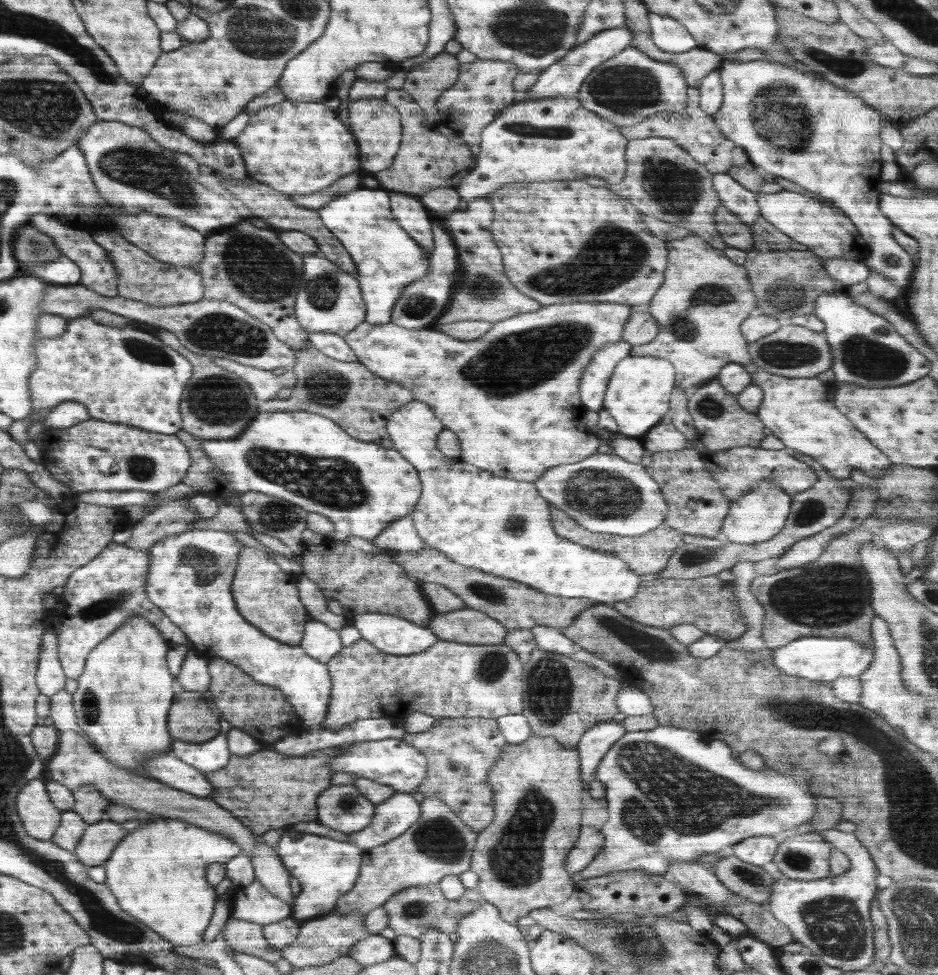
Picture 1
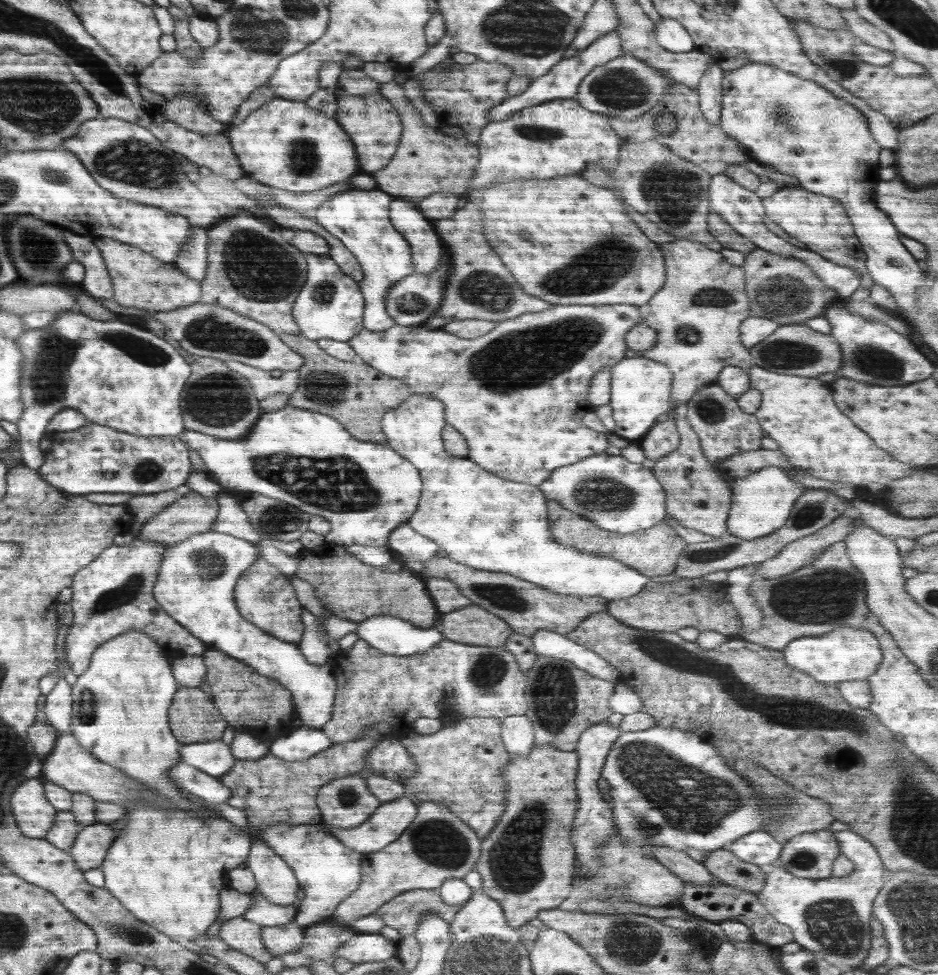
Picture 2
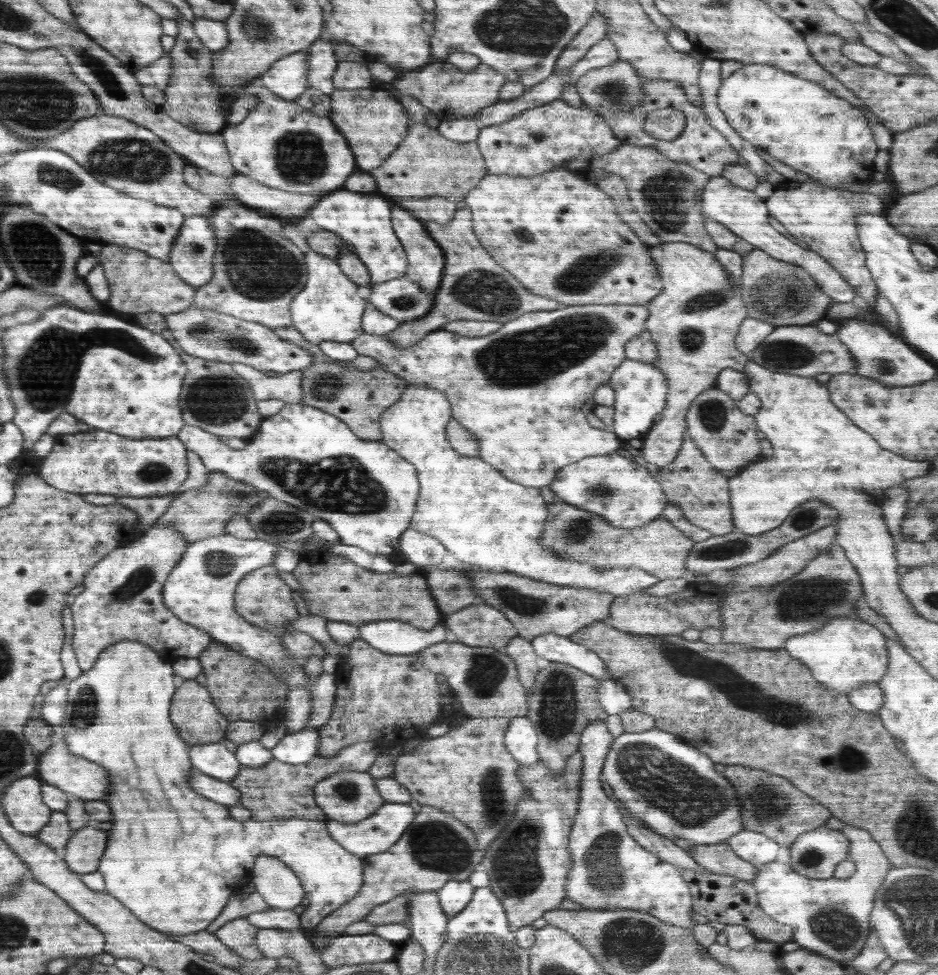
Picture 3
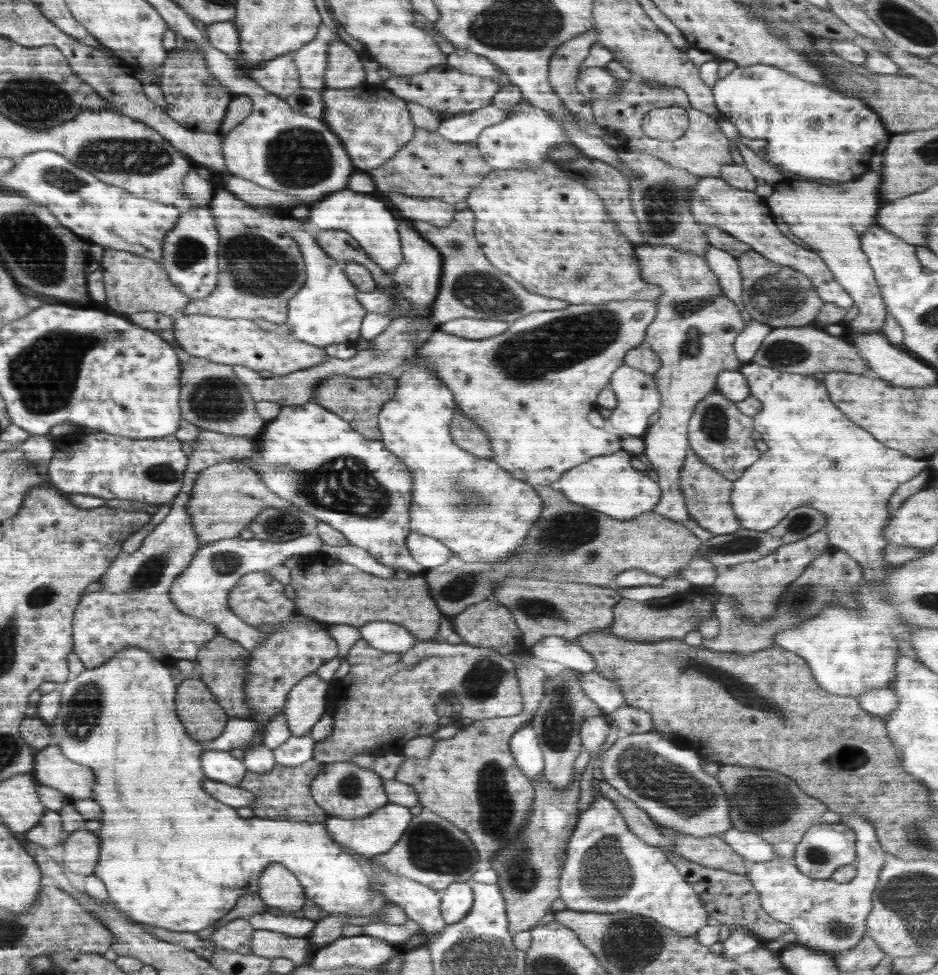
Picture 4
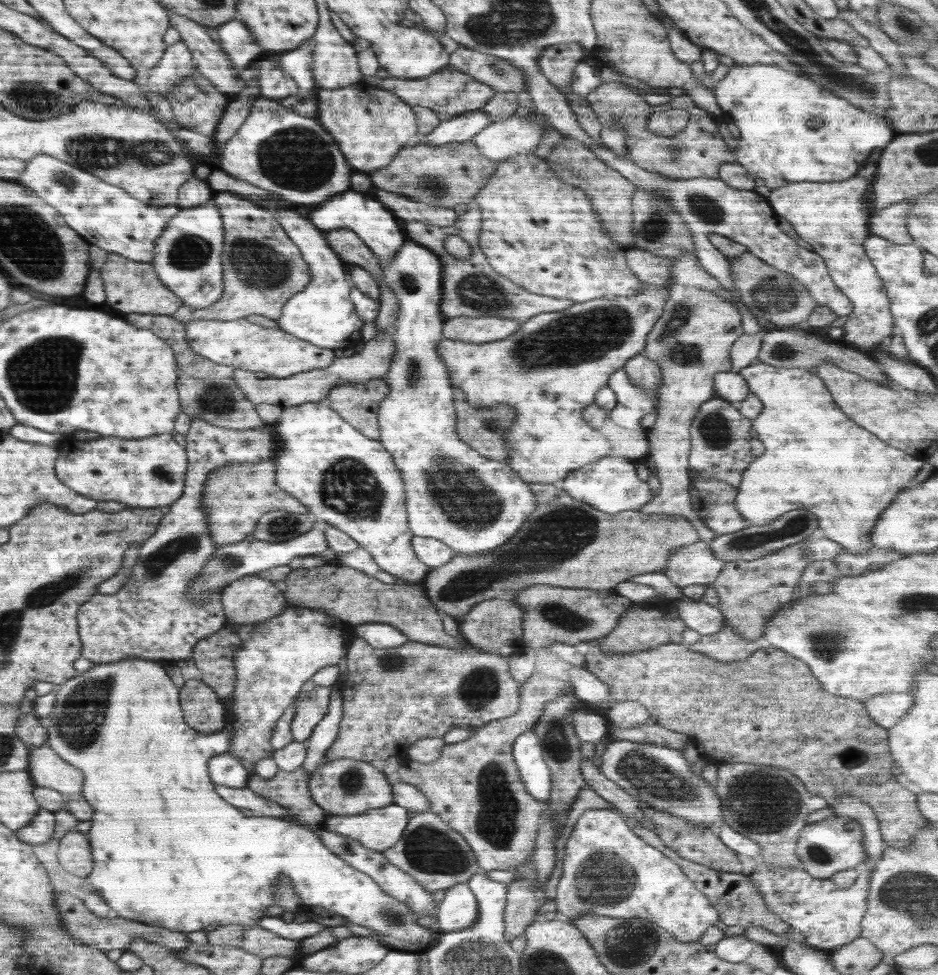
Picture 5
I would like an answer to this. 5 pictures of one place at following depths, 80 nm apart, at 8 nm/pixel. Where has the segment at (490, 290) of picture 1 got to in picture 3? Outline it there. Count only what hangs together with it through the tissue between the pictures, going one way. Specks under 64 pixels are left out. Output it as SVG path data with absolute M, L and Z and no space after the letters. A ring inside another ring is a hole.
M458 207L454 220L450 220L444 226L432 221L426 221L423 225L443 250L445 256L443 277L439 282L439 290L434 295L435 303L431 311L422 318L400 322L394 330L386 334L397 347L412 346L416 341L424 338L425 334L442 329L445 324L455 320L508 322L550 305L546 298L522 287L516 277L500 266L480 244L474 234L472 214L468 207Z

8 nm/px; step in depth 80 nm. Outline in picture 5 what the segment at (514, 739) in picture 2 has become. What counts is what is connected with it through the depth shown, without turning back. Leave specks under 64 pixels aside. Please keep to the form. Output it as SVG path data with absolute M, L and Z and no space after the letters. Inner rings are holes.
M533 730L524 731L512 745L513 759L526 790L540 803L550 800L552 782L550 770L544 763L539 738Z

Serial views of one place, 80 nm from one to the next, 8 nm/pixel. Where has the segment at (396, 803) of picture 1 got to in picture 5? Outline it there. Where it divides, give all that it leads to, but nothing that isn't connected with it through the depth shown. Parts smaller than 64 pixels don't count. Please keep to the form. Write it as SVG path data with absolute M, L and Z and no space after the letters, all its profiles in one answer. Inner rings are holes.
M394 802L362 814L331 815L324 826L342 836L349 836L364 848L384 852L400 840L408 824L408 810Z

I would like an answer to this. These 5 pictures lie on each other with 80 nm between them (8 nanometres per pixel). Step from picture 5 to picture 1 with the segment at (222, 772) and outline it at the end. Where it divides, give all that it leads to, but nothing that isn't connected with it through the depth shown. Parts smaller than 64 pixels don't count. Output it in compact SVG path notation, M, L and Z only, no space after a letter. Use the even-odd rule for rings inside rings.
M221 732L203 743L187 743L173 739L170 752L186 765L206 774L222 770L228 764L231 755L227 736Z

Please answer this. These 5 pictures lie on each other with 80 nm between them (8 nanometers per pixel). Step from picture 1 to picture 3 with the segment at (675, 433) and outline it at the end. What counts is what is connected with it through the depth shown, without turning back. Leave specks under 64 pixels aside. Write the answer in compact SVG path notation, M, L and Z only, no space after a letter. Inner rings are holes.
M661 242L659 245L649 246L649 253L649 257L652 257L655 260L657 271L659 272L660 278L662 279L663 290L662 292L660 292L660 294L658 294L658 296L656 296L656 298L654 298L654 300L645 304L646 308L649 310L649 315L645 322L645 330L650 333L650 336L652 336L652 340L655 342L657 348L657 357L656 360L653 362L653 365L658 370L661 370L661 373L664 373L667 376L668 392L666 406L661 412L662 419L654 423L652 428L648 430L648 433L642 438L643 443L639 451L646 463L650 462L652 464L656 464L656 466L660 468L673 463L675 458L677 457L679 448L682 446L684 437L687 435L687 422L685 416L687 415L688 407L691 406L692 401L704 389L708 390L716 386L717 378L721 370L727 368L733 368L737 371L744 370L746 363L749 361L749 355L744 354L737 349L735 338L738 334L742 321L746 317L748 317L749 314L742 298L741 288L734 288L734 286L732 286L729 274L725 271L725 268L720 264L720 262L717 261L716 255L714 253L703 251L701 248L685 242Z

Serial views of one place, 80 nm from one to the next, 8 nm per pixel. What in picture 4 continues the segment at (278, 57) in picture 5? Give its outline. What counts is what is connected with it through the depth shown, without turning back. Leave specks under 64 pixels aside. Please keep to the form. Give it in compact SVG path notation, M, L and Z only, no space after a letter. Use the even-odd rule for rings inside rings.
M315 38L298 50L289 53L299 72L299 81L305 89L324 91L327 69L327 48L329 42L324 38Z

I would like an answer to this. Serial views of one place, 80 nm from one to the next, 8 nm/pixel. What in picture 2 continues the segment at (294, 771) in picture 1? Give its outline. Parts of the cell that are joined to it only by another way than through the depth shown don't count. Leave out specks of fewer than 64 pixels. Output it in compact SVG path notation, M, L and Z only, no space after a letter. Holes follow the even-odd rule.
M366 738L342 742L300 762L282 760L270 752L254 762L236 759L232 770L219 777L220 783L232 791L232 796L225 803L244 810L251 832L266 830L271 824L280 822L321 823L322 815L315 801L318 791L325 784L366 768L365 756L378 741L380 739Z

